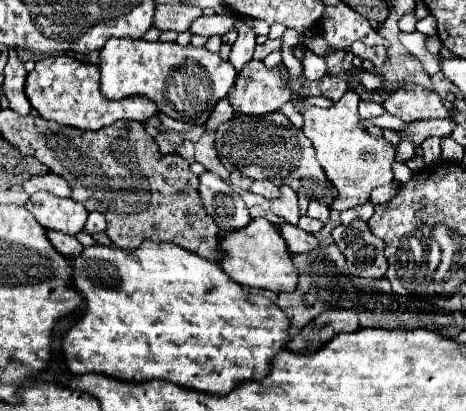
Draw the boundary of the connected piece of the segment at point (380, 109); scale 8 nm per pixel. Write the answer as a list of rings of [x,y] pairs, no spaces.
[[[361,101],[359,103],[359,117],[361,119],[373,119],[383,113],[385,113],[385,107],[381,103],[375,103],[375,101]]]

